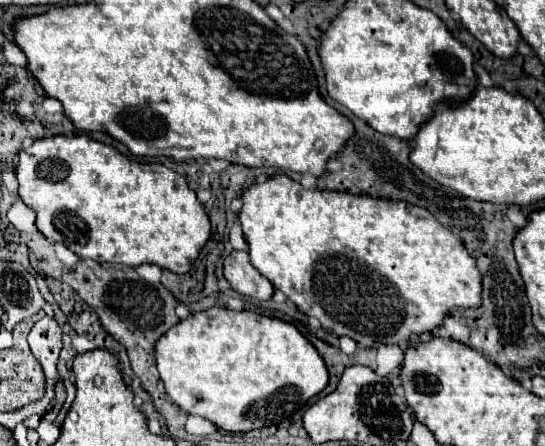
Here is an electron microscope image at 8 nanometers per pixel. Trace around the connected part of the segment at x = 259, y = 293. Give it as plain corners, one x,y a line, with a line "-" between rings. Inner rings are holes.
232,251
224,259
224,277
228,279
234,291
260,301
270,299
274,289
266,277
262,277
256,269
252,269
246,251

